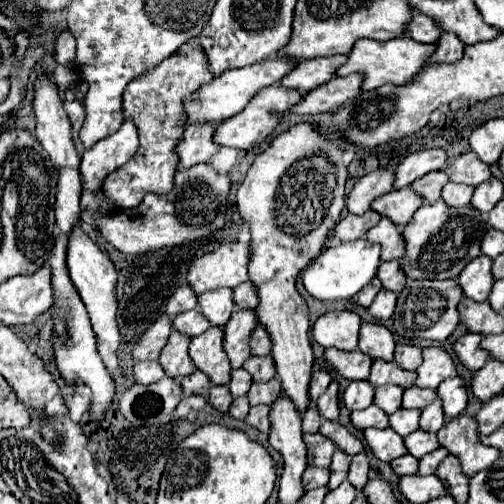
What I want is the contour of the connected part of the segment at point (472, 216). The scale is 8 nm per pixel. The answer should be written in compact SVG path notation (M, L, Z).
M442 199L434 205L424 203L402 229L406 253L400 267L410 279L456 279L460 271L480 255L480 239L488 231L488 223L474 207L448 207Z

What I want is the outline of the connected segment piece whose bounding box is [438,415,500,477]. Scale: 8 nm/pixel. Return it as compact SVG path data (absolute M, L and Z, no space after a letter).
M460 415L444 425L438 431L438 443L440 447L446 447L450 455L460 459L462 471L468 477L476 475L500 457L500 451L496 451L494 447L484 447L480 443L476 421L468 415Z

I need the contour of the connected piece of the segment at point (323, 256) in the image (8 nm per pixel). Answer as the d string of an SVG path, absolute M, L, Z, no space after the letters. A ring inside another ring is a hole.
M366 239L340 243L338 247L328 247L322 251L310 267L302 273L302 283L306 291L320 301L338 301L352 299L362 287L366 287L376 275L376 267L380 265L380 247L376 243L368 243Z

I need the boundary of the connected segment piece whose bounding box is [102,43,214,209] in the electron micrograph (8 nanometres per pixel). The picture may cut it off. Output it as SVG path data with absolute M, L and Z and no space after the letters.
M184 43L184 47L180 47L180 51L176 51L172 57L168 57L164 63L156 65L152 71L144 71L144 75L132 79L132 83L128 83L126 91L124 91L124 119L132 121L138 129L140 135L140 147L136 151L136 155L120 169L116 169L112 175L108 175L108 179L102 183L102 191L108 199L112 199L112 203L116 203L122 209L130 209L136 207L146 193L168 193L172 191L172 179L178 167L178 157L174 153L176 143L180 141L182 129L184 129L184 105L182 99L186 99L192 91L196 91L198 87L210 83L214 79L214 75L210 73L208 67L208 59L206 53L202 49L200 43Z

